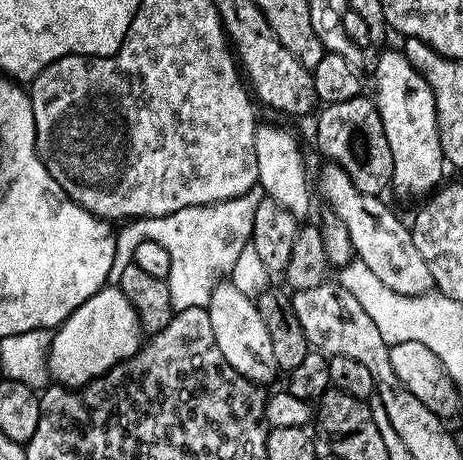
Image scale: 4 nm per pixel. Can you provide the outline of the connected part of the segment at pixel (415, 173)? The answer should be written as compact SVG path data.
M400 48L383 50L377 57L373 73L377 76L375 100L379 119L383 119L387 147L391 147L392 192L397 192L401 197L428 198L442 184L441 176L447 170L439 139L435 95L427 79L411 67L407 55Z

